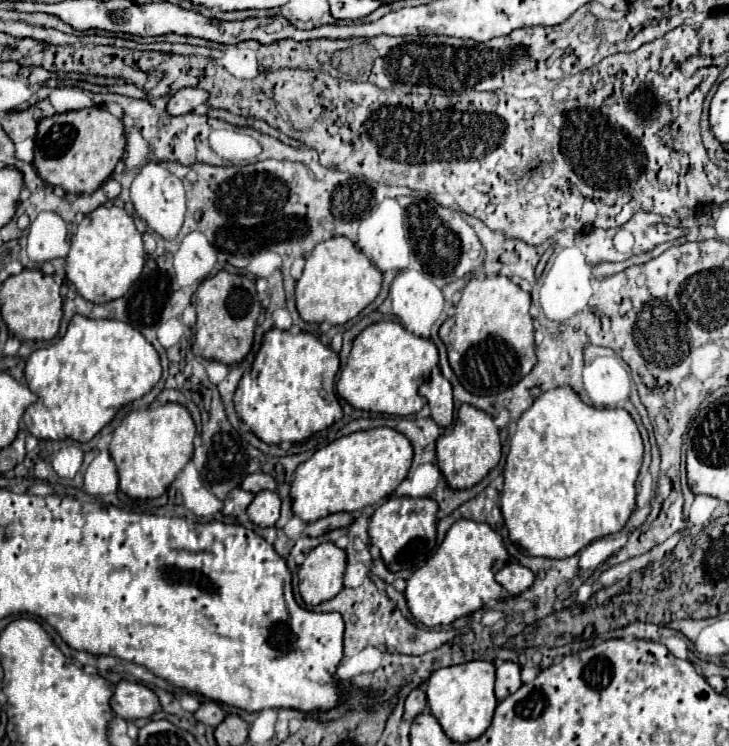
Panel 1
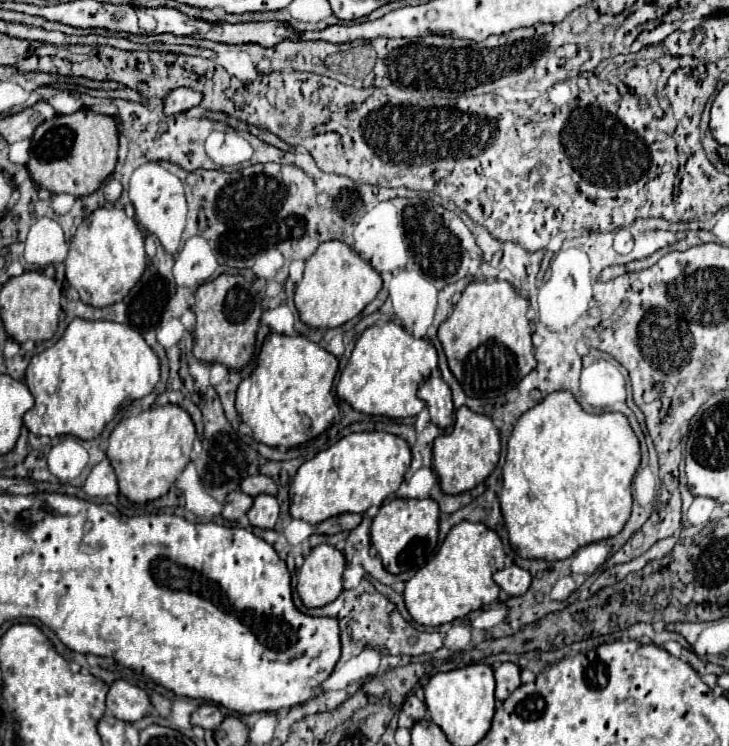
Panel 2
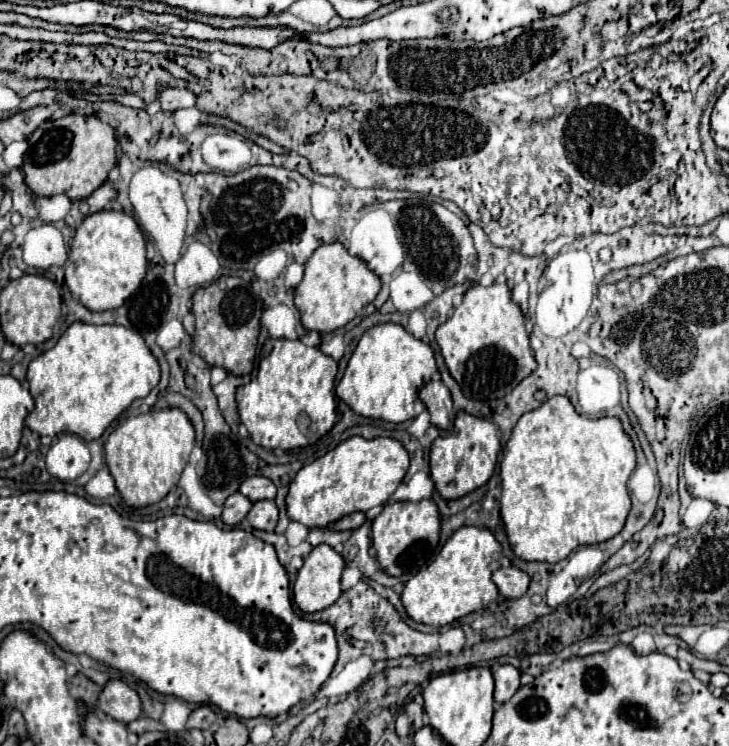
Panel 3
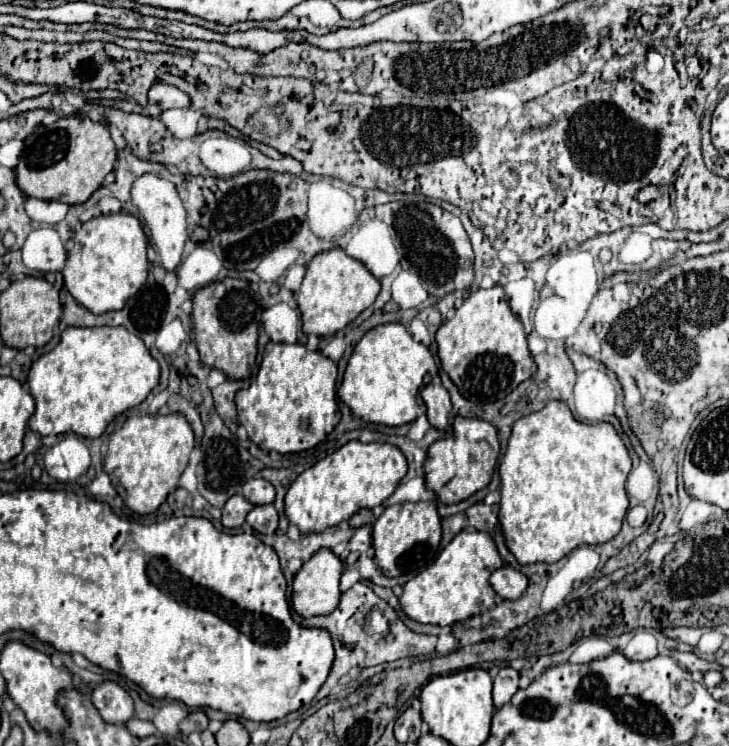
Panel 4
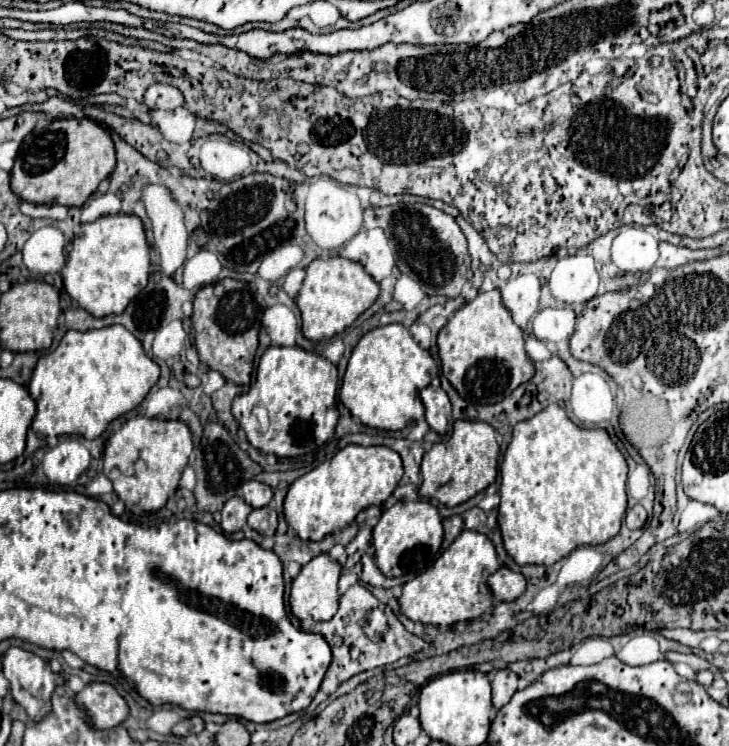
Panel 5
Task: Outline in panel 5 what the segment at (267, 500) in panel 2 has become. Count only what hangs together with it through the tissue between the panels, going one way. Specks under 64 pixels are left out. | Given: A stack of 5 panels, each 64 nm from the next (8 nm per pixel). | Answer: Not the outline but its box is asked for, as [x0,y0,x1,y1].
[248,506,278,536]

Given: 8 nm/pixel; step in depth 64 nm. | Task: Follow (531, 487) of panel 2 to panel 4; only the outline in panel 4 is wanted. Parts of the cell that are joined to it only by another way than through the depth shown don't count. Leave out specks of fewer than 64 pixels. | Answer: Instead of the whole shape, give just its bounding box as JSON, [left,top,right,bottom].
[500,402,630,564]

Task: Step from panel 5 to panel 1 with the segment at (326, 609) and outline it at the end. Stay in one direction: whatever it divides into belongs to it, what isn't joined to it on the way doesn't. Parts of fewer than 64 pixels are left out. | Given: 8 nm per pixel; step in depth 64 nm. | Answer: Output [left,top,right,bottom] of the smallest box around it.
[298,542,346,606]

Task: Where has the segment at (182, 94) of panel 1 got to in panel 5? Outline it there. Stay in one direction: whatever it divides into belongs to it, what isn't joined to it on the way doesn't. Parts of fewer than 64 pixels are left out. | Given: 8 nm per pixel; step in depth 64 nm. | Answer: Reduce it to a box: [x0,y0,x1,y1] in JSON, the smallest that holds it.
[142,84,184,110]

